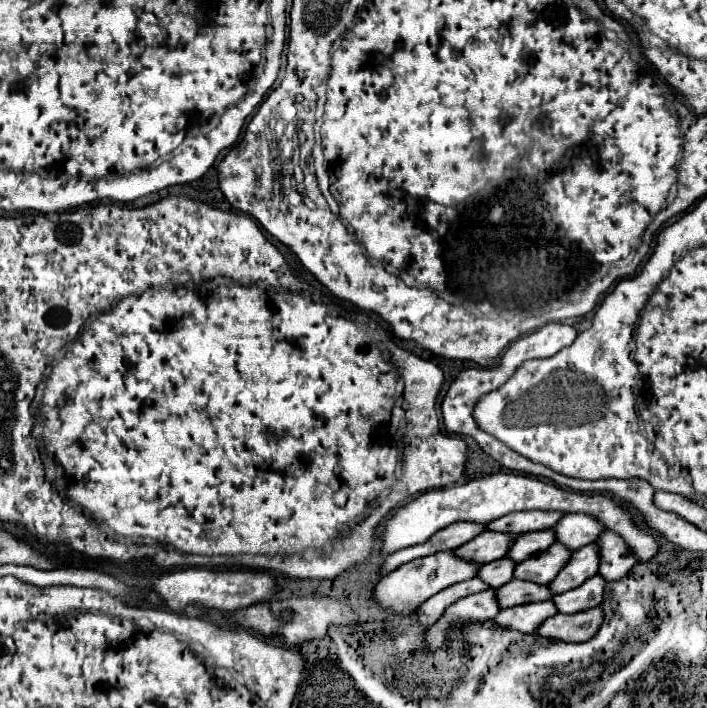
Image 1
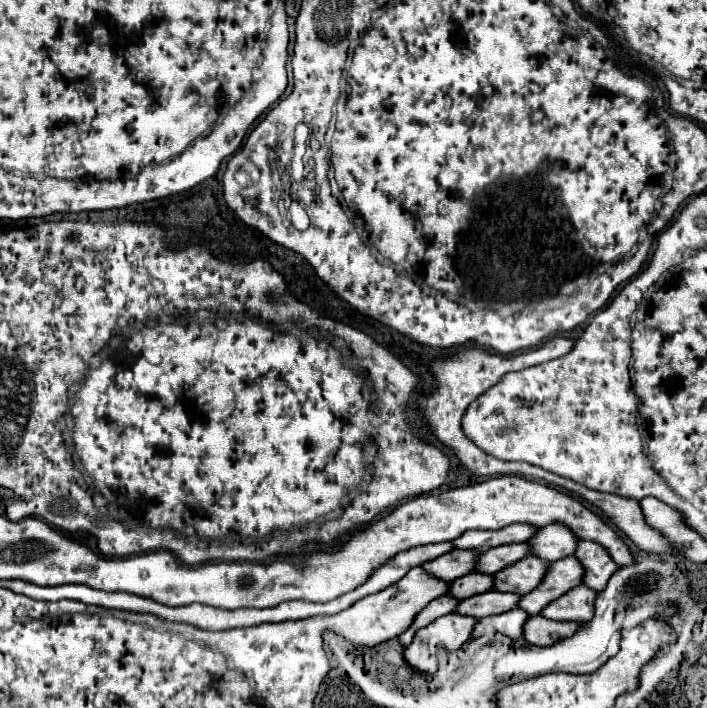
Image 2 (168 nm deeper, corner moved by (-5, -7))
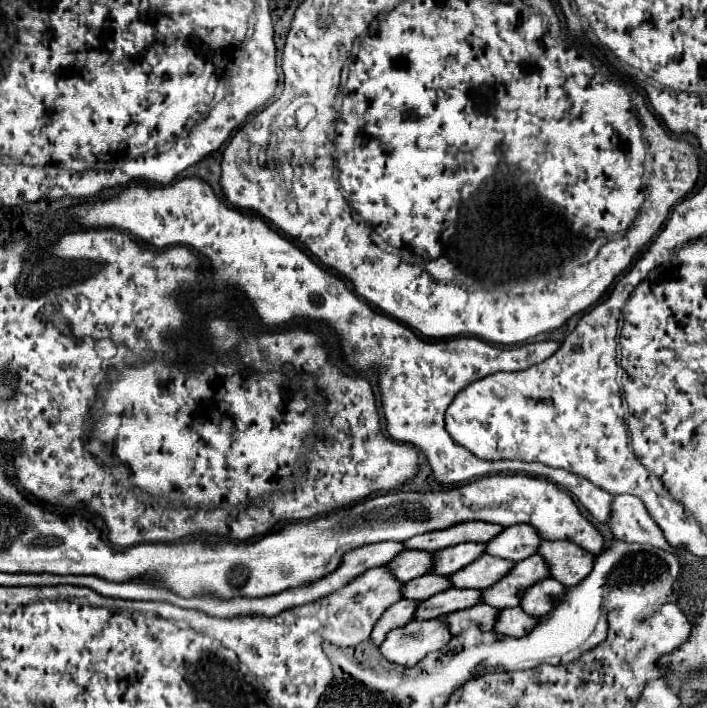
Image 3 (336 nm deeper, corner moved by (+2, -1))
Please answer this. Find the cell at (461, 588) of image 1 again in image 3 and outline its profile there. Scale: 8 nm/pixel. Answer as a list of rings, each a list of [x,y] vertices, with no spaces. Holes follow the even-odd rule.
[[[401,599],[397,601],[395,605],[391,605],[383,615],[381,615],[381,621],[377,621],[377,625],[373,627],[373,633],[371,633],[371,641],[375,645],[381,645],[385,641],[385,635],[391,631],[391,629],[397,629],[401,625],[407,625],[411,619],[413,619],[413,613],[417,609],[417,601],[409,601],[409,599]]]

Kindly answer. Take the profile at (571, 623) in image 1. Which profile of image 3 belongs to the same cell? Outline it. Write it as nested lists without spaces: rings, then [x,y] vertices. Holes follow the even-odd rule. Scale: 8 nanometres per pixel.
[[[509,607],[509,609],[499,611],[495,631],[501,635],[509,635],[509,637],[523,637],[525,633],[533,629],[535,623],[537,619],[527,615],[521,607]]]

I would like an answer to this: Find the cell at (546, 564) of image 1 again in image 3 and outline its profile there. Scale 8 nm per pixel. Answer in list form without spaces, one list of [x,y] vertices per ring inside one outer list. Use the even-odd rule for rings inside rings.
[[[481,555],[477,561],[469,563],[465,569],[459,569],[457,573],[453,573],[449,581],[455,589],[485,589],[497,583],[511,567],[513,567],[513,561]]]

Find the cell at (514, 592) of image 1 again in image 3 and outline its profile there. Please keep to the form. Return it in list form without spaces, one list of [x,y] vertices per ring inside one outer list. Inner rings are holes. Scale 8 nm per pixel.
[[[447,589],[445,593],[435,593],[433,597],[421,601],[421,605],[417,605],[417,613],[413,615],[413,619],[421,621],[421,619],[437,619],[443,617],[447,613],[459,611],[459,609],[467,609],[481,603],[481,591],[477,589]]]

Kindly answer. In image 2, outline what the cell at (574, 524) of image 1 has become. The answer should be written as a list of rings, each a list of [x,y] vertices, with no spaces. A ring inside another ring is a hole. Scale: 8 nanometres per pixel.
[[[552,523],[540,529],[528,543],[532,547],[532,555],[548,563],[554,563],[558,559],[574,555],[578,541],[580,539],[576,539],[576,535],[568,531],[568,527],[560,527],[560,523]]]

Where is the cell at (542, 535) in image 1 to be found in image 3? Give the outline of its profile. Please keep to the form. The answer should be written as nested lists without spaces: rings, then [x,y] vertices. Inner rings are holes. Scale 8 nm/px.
[[[461,543],[449,549],[441,549],[433,553],[433,573],[437,575],[453,575],[461,567],[469,565],[477,557],[485,553],[483,543]]]

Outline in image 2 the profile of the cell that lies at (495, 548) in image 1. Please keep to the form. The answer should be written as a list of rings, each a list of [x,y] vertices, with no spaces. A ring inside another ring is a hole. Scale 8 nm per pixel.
[[[454,549],[446,555],[440,555],[438,559],[424,563],[424,569],[432,575],[436,575],[438,579],[444,581],[452,581],[458,577],[464,577],[472,571],[476,571],[476,559],[480,557],[480,551],[472,551],[472,549]]]

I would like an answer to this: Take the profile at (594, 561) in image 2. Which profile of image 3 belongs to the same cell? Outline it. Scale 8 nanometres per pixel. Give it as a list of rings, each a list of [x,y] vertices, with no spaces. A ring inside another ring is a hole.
[[[543,541],[537,555],[549,565],[549,577],[557,579],[565,587],[577,585],[593,569],[593,553],[581,549],[569,541]]]

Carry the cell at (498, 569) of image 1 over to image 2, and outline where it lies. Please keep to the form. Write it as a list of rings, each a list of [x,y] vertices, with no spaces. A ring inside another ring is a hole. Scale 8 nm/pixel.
[[[470,573],[470,575],[464,575],[464,577],[456,579],[456,581],[452,581],[448,595],[456,597],[456,599],[468,599],[472,595],[486,593],[490,589],[492,589],[492,575]]]

